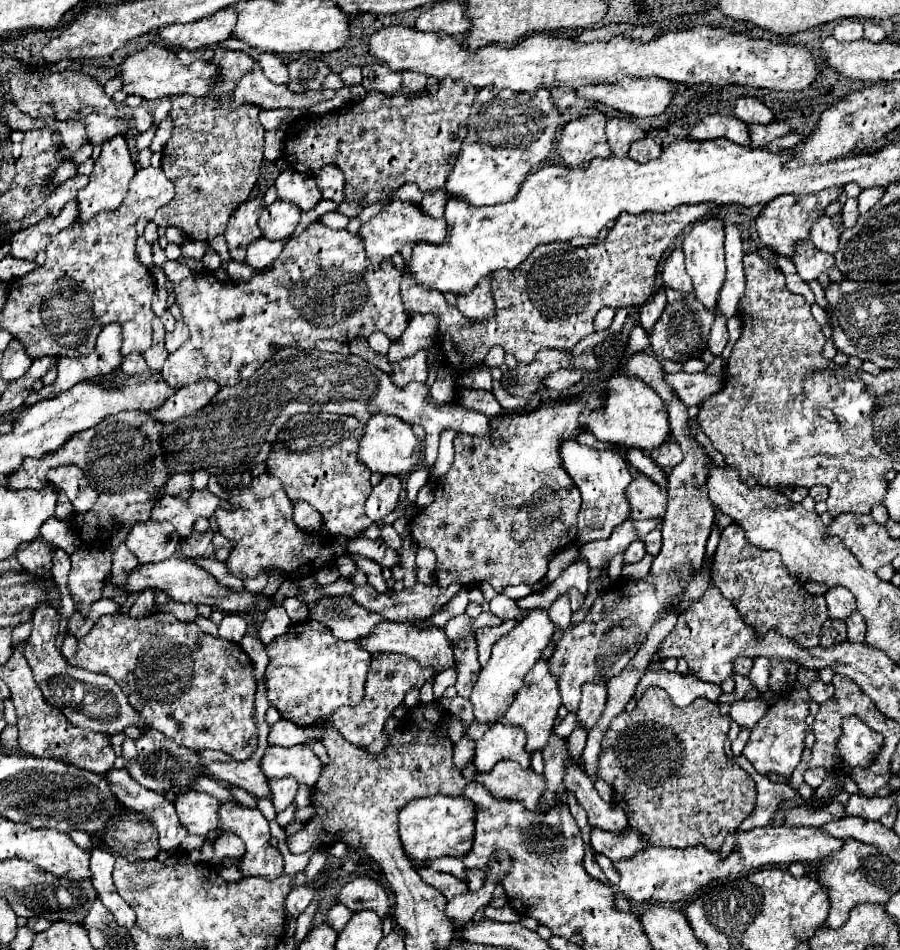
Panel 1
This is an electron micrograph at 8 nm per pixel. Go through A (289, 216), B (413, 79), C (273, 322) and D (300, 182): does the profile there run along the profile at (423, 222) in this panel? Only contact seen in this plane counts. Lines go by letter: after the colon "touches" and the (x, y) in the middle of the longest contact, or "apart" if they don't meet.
A: apart
B: apart
C: touches (367, 254)
D: apart

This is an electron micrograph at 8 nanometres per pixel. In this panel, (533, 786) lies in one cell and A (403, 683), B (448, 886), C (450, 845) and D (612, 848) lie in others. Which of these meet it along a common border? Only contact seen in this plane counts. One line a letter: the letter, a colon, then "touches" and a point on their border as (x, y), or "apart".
A: apart
B: apart
C: apart
D: apart

